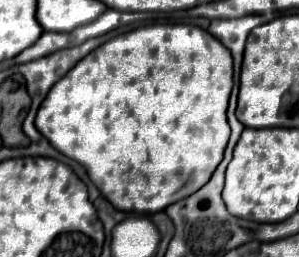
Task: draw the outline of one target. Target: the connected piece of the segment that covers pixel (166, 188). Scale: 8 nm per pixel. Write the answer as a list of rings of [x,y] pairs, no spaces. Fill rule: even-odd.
[[[151,25],[109,39],[83,57],[51,87],[35,125],[57,151],[87,169],[115,209],[153,215],[199,191],[221,163],[231,135],[227,123],[231,89],[233,57],[219,39],[195,25]]]

